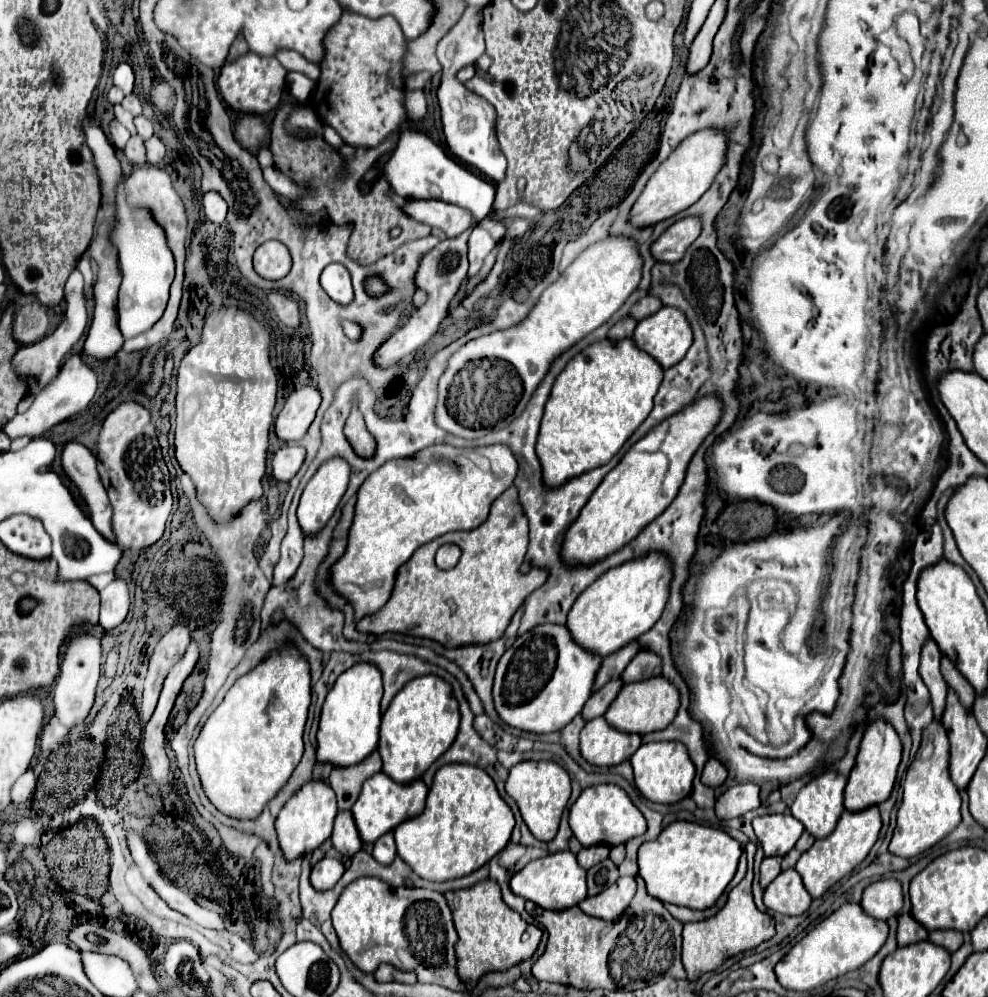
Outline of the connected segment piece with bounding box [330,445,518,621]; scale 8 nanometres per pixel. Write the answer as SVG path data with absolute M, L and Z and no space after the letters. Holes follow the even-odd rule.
M432 445L416 453L416 457L398 457L386 461L380 469L368 475L364 485L360 485L358 489L354 521L348 533L344 557L340 557L340 561L330 567L330 585L354 607L354 619L360 621L362 617L376 613L384 605L384 601L388 601L398 567L404 565L418 547L444 533L472 531L480 523L484 523L490 513L490 505L512 485L516 471L516 457L506 445L490 445L476 449ZM482 459L486 459L488 465L484 465Z

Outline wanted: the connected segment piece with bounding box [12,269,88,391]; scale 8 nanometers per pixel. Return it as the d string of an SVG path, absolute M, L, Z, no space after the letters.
M78 269L72 271L72 275L66 281L64 287L64 301L66 301L66 311L64 311L64 319L62 323L56 327L54 333L46 335L42 341L32 343L32 345L24 345L16 355L14 355L14 369L20 377L24 379L38 379L38 391L48 385L48 381L52 377L56 377L66 353L72 349L72 345L80 339L80 335L84 333L86 325L88 325L88 315L86 315L86 307L84 307L84 279L82 273Z

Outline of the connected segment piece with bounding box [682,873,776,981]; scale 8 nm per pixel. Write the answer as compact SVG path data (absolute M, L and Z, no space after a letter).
M748 873L730 893L726 905L708 921L686 923L684 925L684 945L682 945L682 963L688 973L688 979L698 979L700 975L714 971L722 965L726 957L738 955L746 949L758 947L762 941L774 937L774 919L768 913L758 911L752 899L752 873Z

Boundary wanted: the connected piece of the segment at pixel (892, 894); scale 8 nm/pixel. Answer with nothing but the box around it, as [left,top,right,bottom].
[862,879,902,919]

